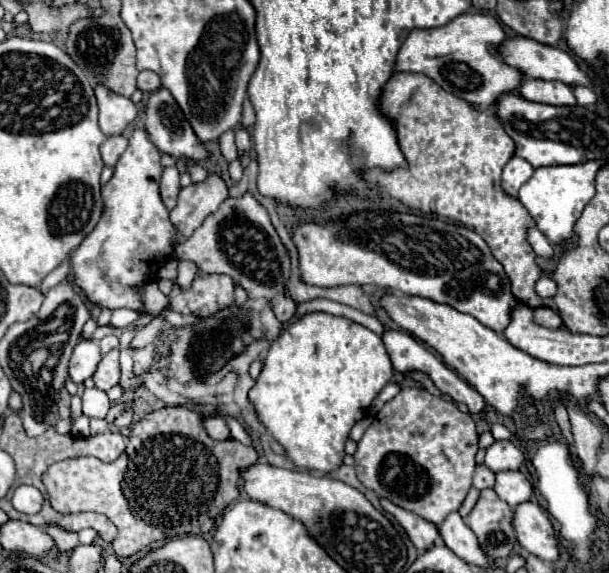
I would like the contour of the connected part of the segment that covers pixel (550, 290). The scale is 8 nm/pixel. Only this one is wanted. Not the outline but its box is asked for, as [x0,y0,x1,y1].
[536,277,556,297]

